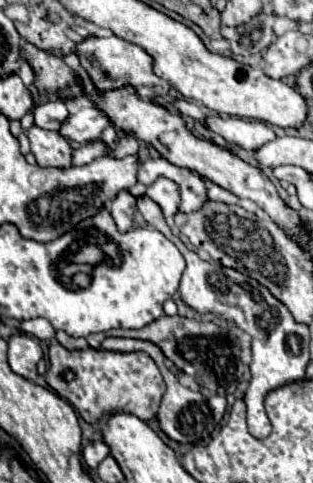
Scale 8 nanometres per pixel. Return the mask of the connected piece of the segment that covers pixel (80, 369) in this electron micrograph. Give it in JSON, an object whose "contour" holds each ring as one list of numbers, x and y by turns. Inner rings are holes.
{"contour":[[56,340,50,342,50,368,46,372,48,386,66,398,86,422,110,418,118,412,134,414,148,422,156,416,166,384,156,362,146,352,110,352,110,350,66,350],[64,372,74,372,74,378,64,380]]}

